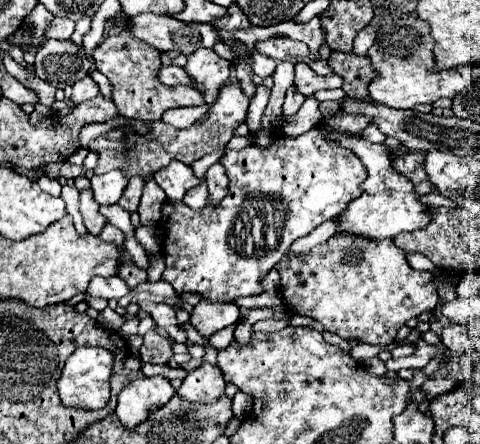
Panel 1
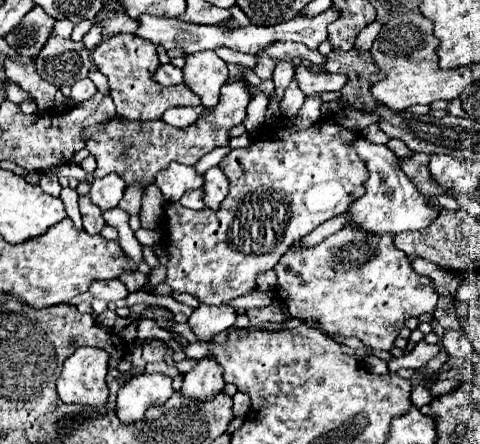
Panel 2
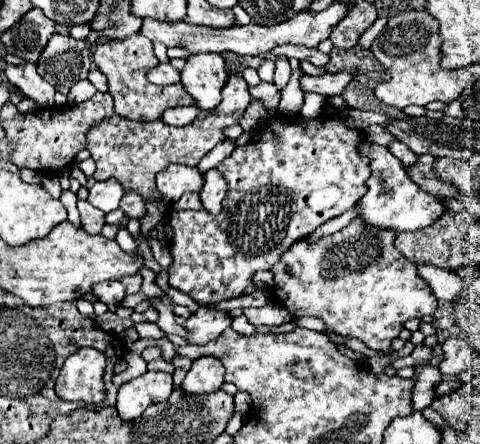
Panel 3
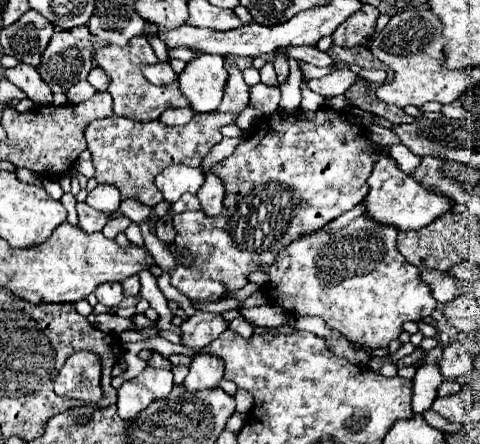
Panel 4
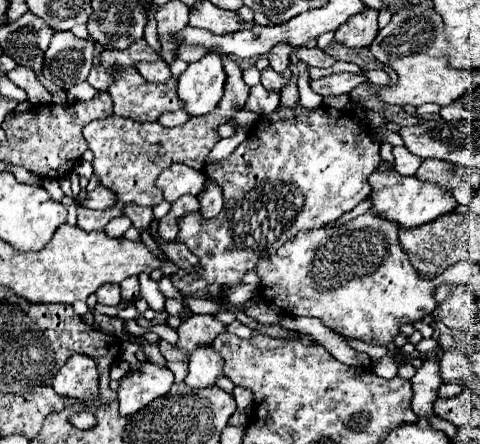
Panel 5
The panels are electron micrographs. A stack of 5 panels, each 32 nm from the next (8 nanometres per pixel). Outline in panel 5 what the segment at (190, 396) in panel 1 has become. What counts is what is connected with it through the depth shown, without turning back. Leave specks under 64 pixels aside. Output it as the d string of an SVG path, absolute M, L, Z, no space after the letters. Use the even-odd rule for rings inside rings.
M198 346L190 356L188 356L188 376L186 384L190 388L206 388L214 386L216 378L222 374L222 364L224 360L220 354L216 354L210 346Z

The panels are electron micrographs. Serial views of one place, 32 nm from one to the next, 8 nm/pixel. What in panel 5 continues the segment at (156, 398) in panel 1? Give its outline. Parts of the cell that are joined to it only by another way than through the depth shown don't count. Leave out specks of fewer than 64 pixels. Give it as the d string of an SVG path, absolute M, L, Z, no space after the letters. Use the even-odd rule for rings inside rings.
M144 360L136 372L126 374L120 380L118 388L120 414L130 416L132 412L138 412L154 398L164 396L172 384L174 376L166 366L156 364L152 360Z

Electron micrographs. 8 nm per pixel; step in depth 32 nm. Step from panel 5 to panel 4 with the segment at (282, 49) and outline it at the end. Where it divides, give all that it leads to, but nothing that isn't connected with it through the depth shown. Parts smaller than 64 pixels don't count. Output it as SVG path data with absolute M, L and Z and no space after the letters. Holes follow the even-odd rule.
M274 52L272 54L272 66L278 74L278 80L288 80L288 54L284 52Z

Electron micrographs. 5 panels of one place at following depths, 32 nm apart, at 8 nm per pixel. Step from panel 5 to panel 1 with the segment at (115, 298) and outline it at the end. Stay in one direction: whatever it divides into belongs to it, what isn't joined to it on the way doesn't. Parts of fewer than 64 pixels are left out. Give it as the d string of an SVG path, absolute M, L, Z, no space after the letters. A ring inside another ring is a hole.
M112 276L112 280L92 280L92 284L88 286L88 294L94 298L104 298L104 300L120 300L122 296L126 296L130 290L126 286L126 282L120 276Z

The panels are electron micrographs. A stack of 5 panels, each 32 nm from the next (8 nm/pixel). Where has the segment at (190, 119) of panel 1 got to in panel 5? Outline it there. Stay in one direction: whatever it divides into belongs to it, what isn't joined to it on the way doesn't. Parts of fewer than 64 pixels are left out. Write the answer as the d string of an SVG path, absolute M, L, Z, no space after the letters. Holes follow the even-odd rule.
M178 110L178 112L168 112L168 114L164 114L164 116L160 116L160 120L158 120L162 126L166 126L166 128L172 128L172 126L178 126L178 124L184 124L186 122L186 116L184 116L184 112L182 110Z

